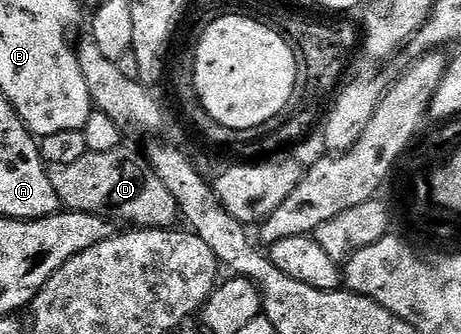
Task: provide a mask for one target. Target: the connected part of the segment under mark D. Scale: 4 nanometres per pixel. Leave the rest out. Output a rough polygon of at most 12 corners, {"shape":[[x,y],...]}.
{"shape":[[128,147],[48,174],[62,206],[173,229],[175,195]]}

